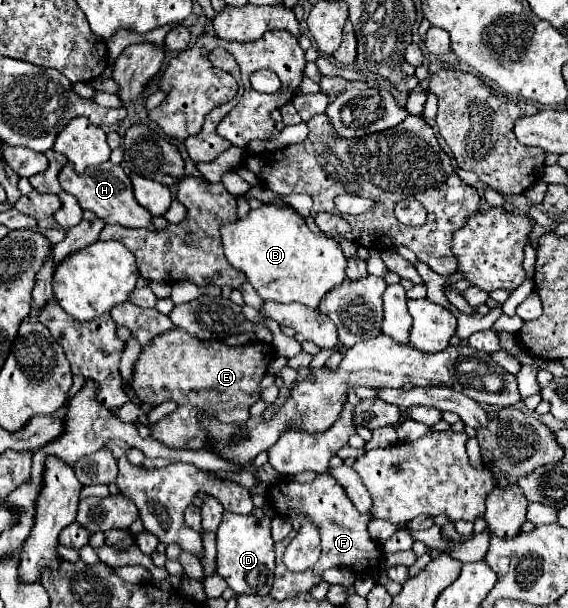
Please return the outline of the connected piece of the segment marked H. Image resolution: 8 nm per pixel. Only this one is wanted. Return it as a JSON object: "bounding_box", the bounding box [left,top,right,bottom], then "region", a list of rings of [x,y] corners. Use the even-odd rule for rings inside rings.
{"bounding_box":[58,161,154,231],"region":[[[112,161],[102,163],[100,167],[88,167],[88,171],[84,171],[84,175],[78,175],[74,171],[74,167],[70,163],[66,163],[60,169],[58,181],[62,185],[62,189],[70,195],[74,195],[80,203],[82,209],[90,209],[96,213],[96,217],[100,217],[102,221],[110,223],[110,225],[122,225],[122,227],[144,227],[154,231],[152,227],[152,215],[148,211],[144,211],[144,207],[140,207],[134,199],[132,193],[132,183],[128,179],[128,175],[120,169],[120,165],[114,165]]]}

